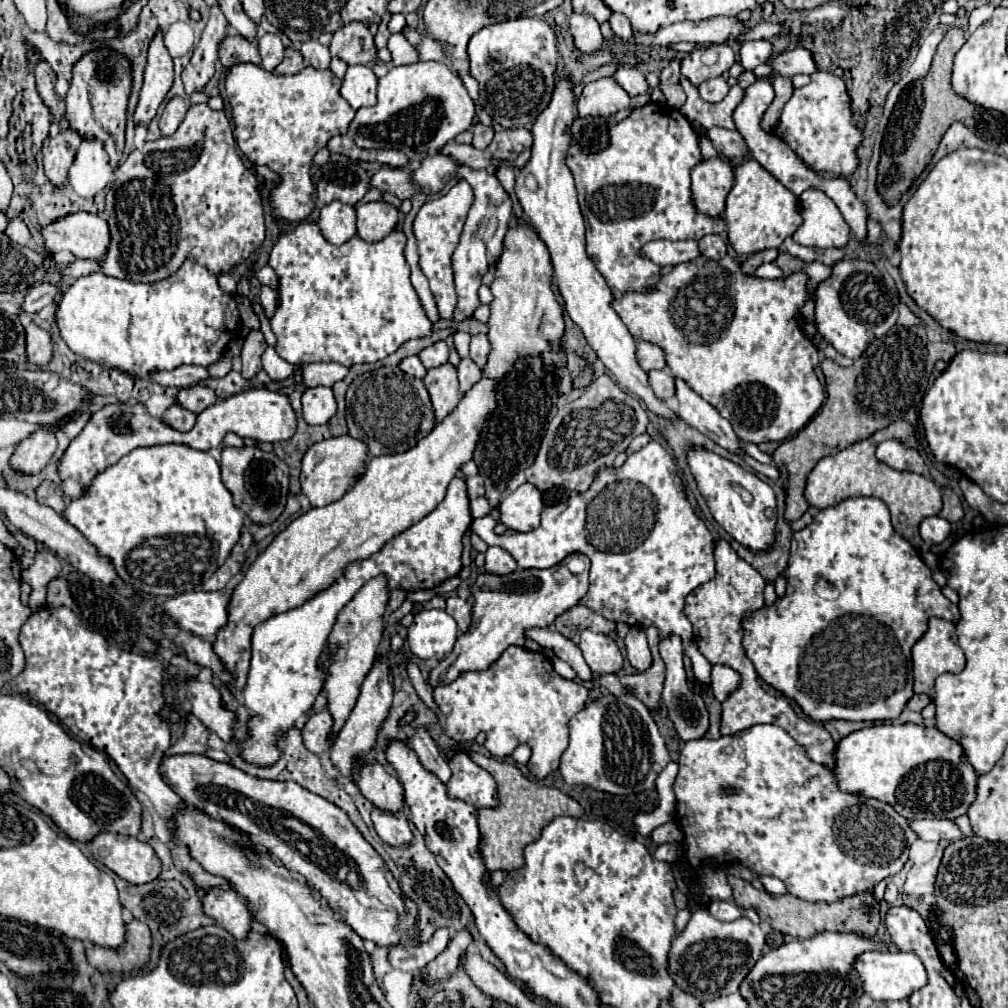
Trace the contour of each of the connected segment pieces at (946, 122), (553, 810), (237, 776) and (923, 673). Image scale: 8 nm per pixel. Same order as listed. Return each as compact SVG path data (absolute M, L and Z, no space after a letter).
M953 26L945 38L941 40L935 56L933 56L933 64L931 64L931 70L929 74L923 78L923 98L925 98L925 106L923 106L923 112L921 112L921 120L915 128L915 134L913 134L913 142L909 144L909 148L899 154L897 162L895 158L887 156L883 152L883 146L881 146L881 162L879 162L879 178L877 178L877 188L879 188L879 194L883 196L883 200L887 204L897 204L897 200L901 198L901 194L913 184L913 180L925 170L925 166L931 162L943 134L947 132L947 128L961 120L965 122L969 128L973 128L977 132L983 130L985 132L985 138L987 140L995 140L995 142L1001 142L1005 138L1005 132L1007 132L1007 118L1001 116L999 112L995 110L983 110L983 118L985 120L977 120L979 116L975 116L975 110L977 106L969 100L965 100L963 96L957 96L957 92L953 92L953 86L951 86L951 74L953 74L953 56L957 54L957 50L965 44L965 30L959 28L959 26Z
M469 752L471 760L485 768L497 782L497 792L499 792L499 806L497 808L483 808L477 810L477 822L479 822L479 832L481 832L481 842L479 850L483 856L483 864L487 872L503 870L511 872L523 866L523 848L529 842L535 842L539 838L539 832L545 824L549 824L557 816L573 816L581 818L583 808L573 800L571 796L563 794L557 788L545 786L543 782L527 778L513 762L509 760L497 760L493 756L483 756L479 752Z
M201 754L165 756L159 764L159 772L173 788L173 792L183 798L185 804L207 812L211 818L223 820L241 832L247 832L255 838L257 846L267 848L271 856L275 856L287 870L301 872L307 884L311 884L327 900L331 910L339 918L343 918L363 940L371 940L377 946L391 946L397 944L401 938L417 938L417 904L405 898L403 892L399 892L399 884L385 866L383 858L361 836L361 832L353 826L349 816L339 806L301 788L295 782L261 780L245 774L239 768L233 768L231 764L217 762Z
M941 618L929 620L929 630L913 646L915 694L931 692L939 674L961 672L965 668L965 656L955 638L953 622Z

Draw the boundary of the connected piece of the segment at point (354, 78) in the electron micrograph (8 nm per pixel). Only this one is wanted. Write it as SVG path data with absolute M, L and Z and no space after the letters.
M349 66L341 84L341 96L353 110L357 110L361 106L377 104L375 88L377 76L369 66Z

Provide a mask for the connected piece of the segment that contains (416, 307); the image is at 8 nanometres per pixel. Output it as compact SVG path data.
M305 220L291 232L279 236L269 258L269 266L279 276L279 304L269 318L269 324L277 338L277 354L295 366L295 384L301 384L301 368L305 368L305 364L337 362L349 368L353 364L377 362L393 354L411 338L431 336L431 322L410 282L410 269L403 255L405 244L404 233L393 230L379 242L369 244L359 236L353 236L345 244L333 246L321 236L319 226L311 220Z

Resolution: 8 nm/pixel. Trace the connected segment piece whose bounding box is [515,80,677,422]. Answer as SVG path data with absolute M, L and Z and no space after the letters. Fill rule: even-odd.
M557 80L549 106L537 116L533 126L533 154L531 160L525 164L525 168L521 168L515 192L523 206L525 216L529 218L529 224L537 230L539 238L551 252L557 288L565 300L565 310L569 318L583 330L589 346L597 352L599 360L605 364L609 374L619 382L619 386L631 396L639 396L639 400L653 414L657 414L665 422L673 422L677 418L677 412L671 410L661 398L657 398L653 388L649 388L649 376L637 364L637 340L629 334L629 330L613 310L611 306L613 292L585 252L585 224L577 204L577 190L573 184L573 176L565 166L565 152L571 142L573 104L575 104L571 88L573 86L567 80ZM527 174L535 176L539 184L535 192L525 188Z

